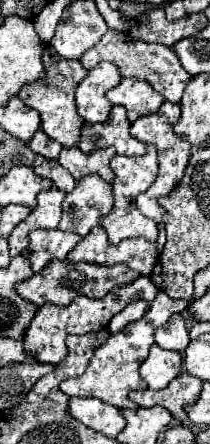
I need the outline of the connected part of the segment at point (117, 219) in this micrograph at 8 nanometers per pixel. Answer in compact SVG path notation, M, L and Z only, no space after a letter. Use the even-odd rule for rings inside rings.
M146 144L146 154L140 158L128 158L128 156L114 156L110 162L116 178L112 182L112 192L114 192L114 208L112 212L102 220L102 228L108 232L108 238L112 240L112 244L122 242L124 238L136 238L142 236L146 240L156 240L158 238L158 226L156 222L152 222L150 218L142 216L142 212L136 206L136 196L140 192L146 192L152 182L156 180L158 174L158 160L156 160L156 146L154 144Z

